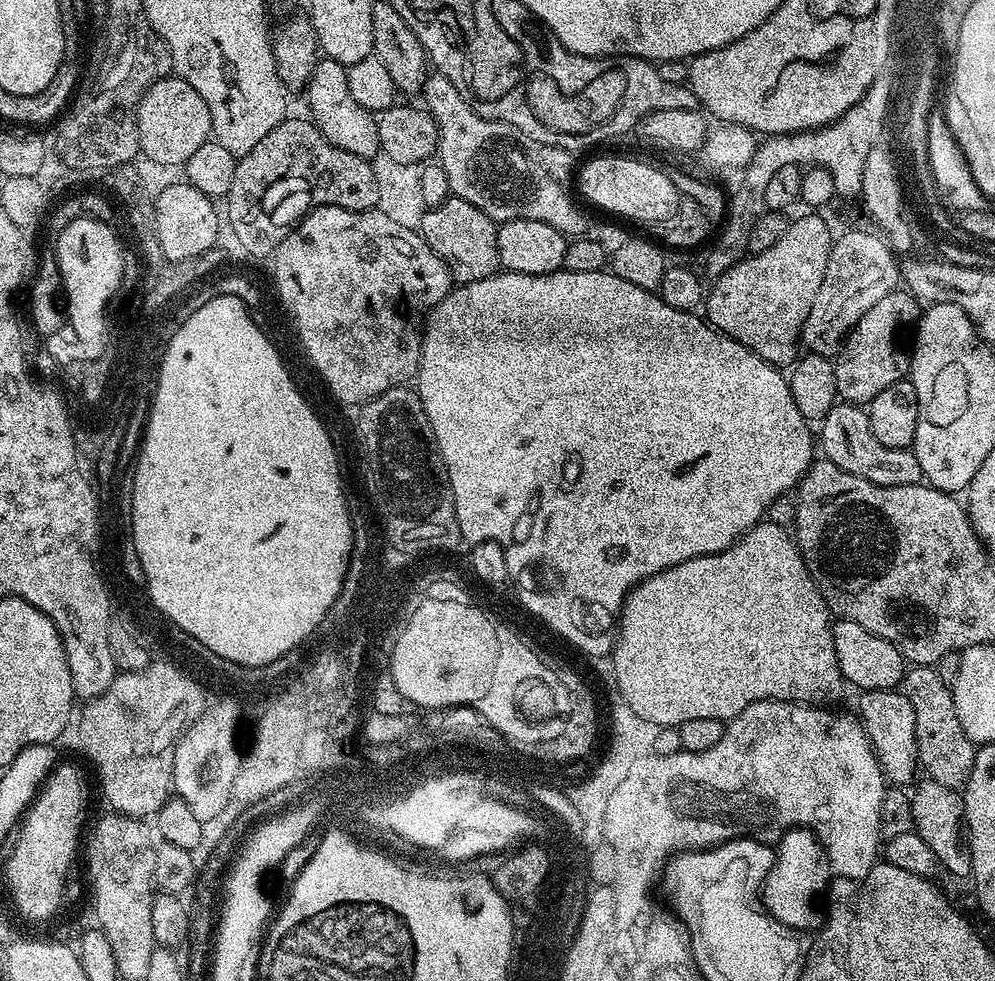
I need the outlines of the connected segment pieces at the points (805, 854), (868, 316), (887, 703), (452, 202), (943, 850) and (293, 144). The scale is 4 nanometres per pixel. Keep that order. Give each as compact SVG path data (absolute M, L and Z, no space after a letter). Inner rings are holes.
M793 828L784 833L777 843L772 868L768 871L762 889L764 905L768 908L786 906L784 923L791 928L807 931L814 925L817 927L822 914L820 916L816 908L816 894L831 876L828 859L817 837L807 828Z
M897 290L886 294L886 298L882 298L879 302L874 302L874 306L870 306L870 310L866 310L866 314L862 314L862 318L853 326L852 331L848 333L848 337L844 340L843 346L840 348L839 356L835 357L836 366L836 395L841 401L855 404L859 406L867 406L871 400L878 398L878 394L882 394L882 390L886 390L886 386L894 386L894 382L905 379L910 372L910 356L900 345L900 331L904 328L904 319L912 312L913 297L907 291Z
M886 690L861 691L858 719L864 726L864 733L872 743L880 769L884 771L885 781L896 786L908 786L913 783L912 775L918 772L918 742L914 726L914 706L910 706L903 691ZM912 780L912 781L911 781Z
M449 195L440 205L429 207L420 219L418 231L424 240L446 262L453 281L457 285L478 282L496 275L500 268L498 258L497 221L491 220L482 210L470 206L462 198Z
M925 779L923 783L920 785L917 783L915 785L916 792L911 793L914 831L920 835L922 842L926 842L926 846L930 846L930 850L934 850L937 865L947 875L971 876L972 855L966 839L963 795L955 788L942 786L930 779Z
M285 118L281 124L274 126L274 130L270 130L270 134L266 134L266 138L262 138L262 142L250 150L250 154L236 161L234 179L230 182L226 197L226 224L232 227L237 242L252 256L271 257L277 246L287 238L290 229L313 208L329 204L351 212L366 212L375 209L378 202L378 178L371 159L334 146L316 129L311 119L292 119Z

